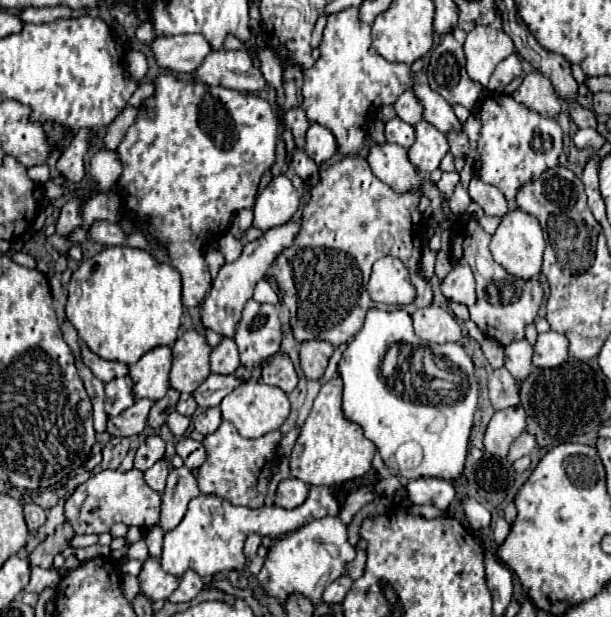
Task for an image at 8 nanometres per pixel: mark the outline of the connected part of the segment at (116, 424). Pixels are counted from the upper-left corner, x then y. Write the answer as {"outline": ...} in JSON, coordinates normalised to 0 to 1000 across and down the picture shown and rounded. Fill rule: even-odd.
{"outline":[[[227,647],[218,660],[195,669],[191,676],[178,676],[175,702],[188,705],[188,708],[227,705],[234,699],[234,692],[241,689],[241,673],[244,673],[247,656],[250,656],[247,647]]]}

